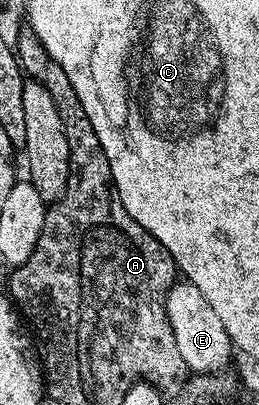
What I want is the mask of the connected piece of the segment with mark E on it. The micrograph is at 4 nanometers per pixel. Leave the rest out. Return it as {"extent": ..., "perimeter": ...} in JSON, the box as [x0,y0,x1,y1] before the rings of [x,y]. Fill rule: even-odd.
{"extent":[164,282,234,372],"perimeter":[[[177,282],[168,291],[168,301],[164,303],[164,311],[174,334],[174,342],[178,342],[178,354],[182,354],[185,369],[193,368],[196,372],[216,372],[219,368],[229,367],[234,356],[234,345],[226,334],[226,326],[222,326],[222,318],[214,314],[214,306],[206,302],[202,290],[187,282]]]}

